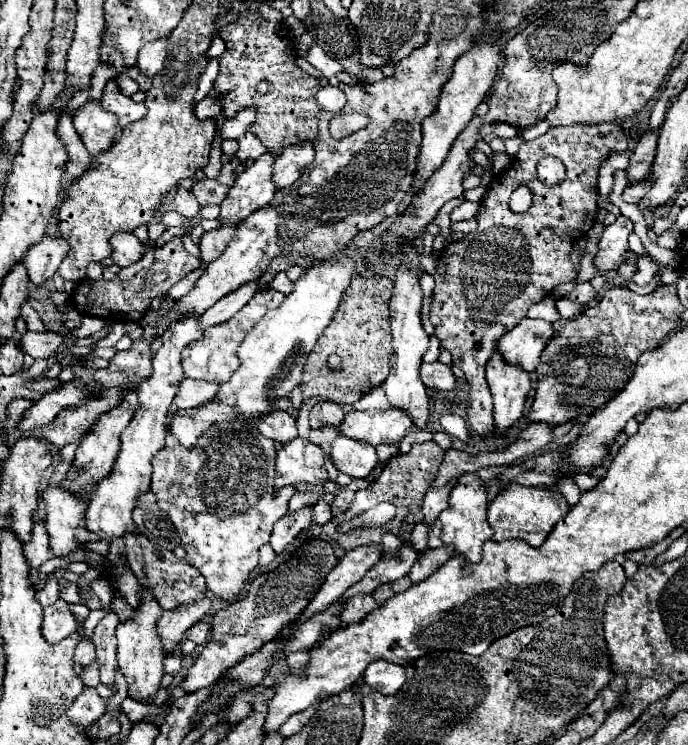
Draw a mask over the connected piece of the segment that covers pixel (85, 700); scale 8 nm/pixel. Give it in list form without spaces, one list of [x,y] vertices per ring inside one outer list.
[[[84,687],[84,693],[70,705],[68,717],[78,727],[88,727],[94,721],[98,721],[106,711],[106,699],[98,695],[94,687]]]

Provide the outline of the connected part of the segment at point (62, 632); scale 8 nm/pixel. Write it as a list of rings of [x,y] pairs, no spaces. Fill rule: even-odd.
[[[58,599],[54,605],[44,607],[42,635],[44,639],[48,639],[48,643],[60,643],[76,629],[78,629],[78,623],[76,623],[76,617],[70,613],[68,603]]]

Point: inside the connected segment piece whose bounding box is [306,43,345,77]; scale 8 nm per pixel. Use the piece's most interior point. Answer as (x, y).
(322, 61)

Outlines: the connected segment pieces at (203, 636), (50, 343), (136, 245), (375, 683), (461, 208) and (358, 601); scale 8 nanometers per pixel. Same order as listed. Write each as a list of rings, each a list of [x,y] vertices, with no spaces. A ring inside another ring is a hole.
[[[200,621],[200,623],[196,623],[196,625],[192,625],[192,627],[188,629],[186,637],[200,645],[200,643],[206,643],[206,641],[208,641],[208,633],[210,633],[210,627]]]
[[[28,331],[20,341],[18,341],[18,347],[26,353],[26,355],[30,355],[30,357],[34,357],[34,359],[48,359],[48,357],[52,357],[54,355],[54,351],[60,347],[64,343],[64,337],[60,335],[60,333],[52,333],[52,331],[48,331],[48,333],[32,333],[32,331]]]
[[[116,233],[116,235],[112,235],[110,243],[114,249],[112,261],[118,267],[128,267],[128,265],[140,261],[144,255],[144,245],[132,233]]]
[[[380,659],[376,663],[370,663],[368,671],[364,673],[364,681],[382,695],[394,695],[406,681],[406,673],[404,667],[396,667],[396,663]]]
[[[464,201],[462,205],[458,205],[454,211],[452,211],[452,221],[462,221],[462,219],[474,219],[476,213],[478,213],[478,207],[480,203],[472,203],[472,201]]]
[[[356,595],[352,597],[342,615],[340,615],[340,627],[346,627],[346,625],[352,625],[352,623],[360,623],[360,619],[364,619],[364,615],[368,615],[372,609],[376,609],[376,601],[372,595]]]

